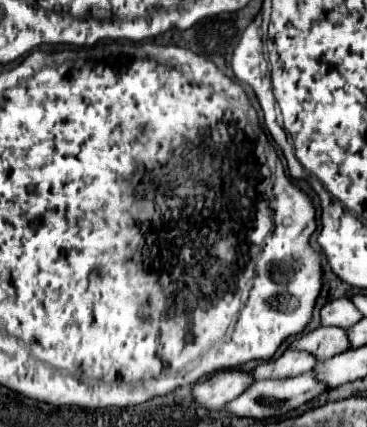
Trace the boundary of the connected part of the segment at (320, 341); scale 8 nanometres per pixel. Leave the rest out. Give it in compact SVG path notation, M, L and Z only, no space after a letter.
M319 326L317 330L311 330L307 334L299 334L289 342L289 350L299 350L299 352L309 352L313 354L319 362L325 358L331 358L333 354L341 354L349 348L349 342L345 338L343 328L325 328Z

